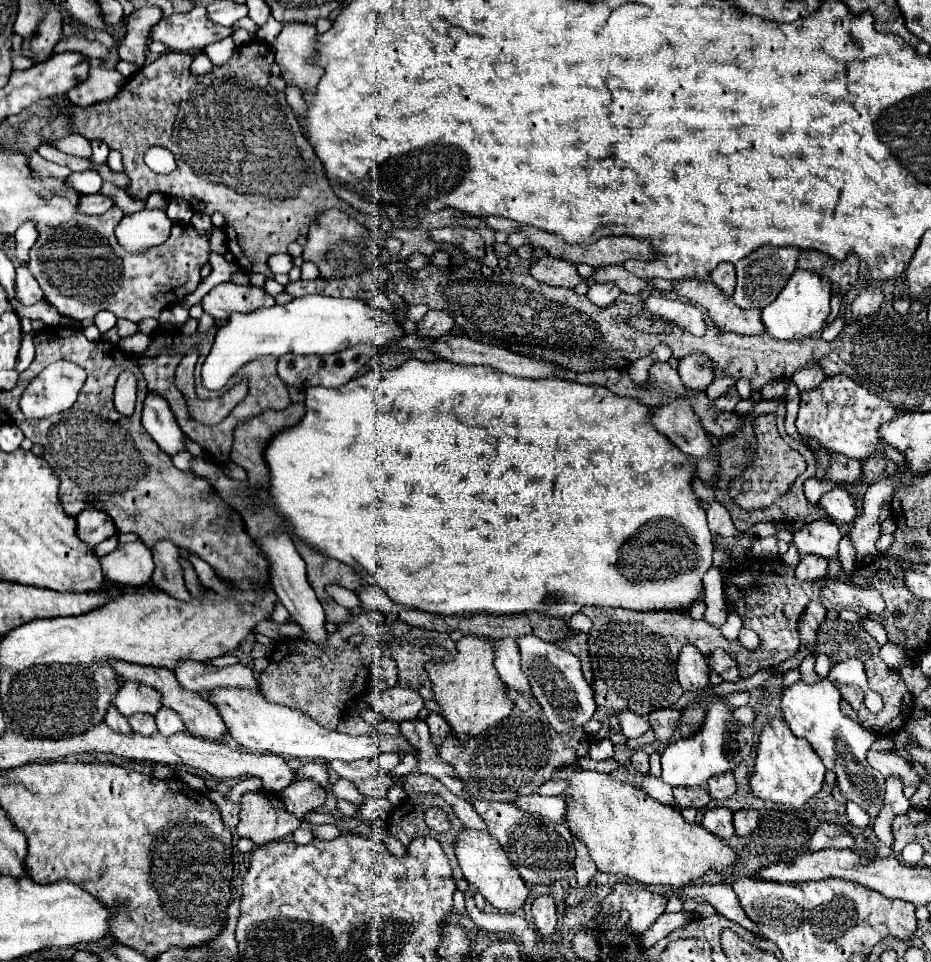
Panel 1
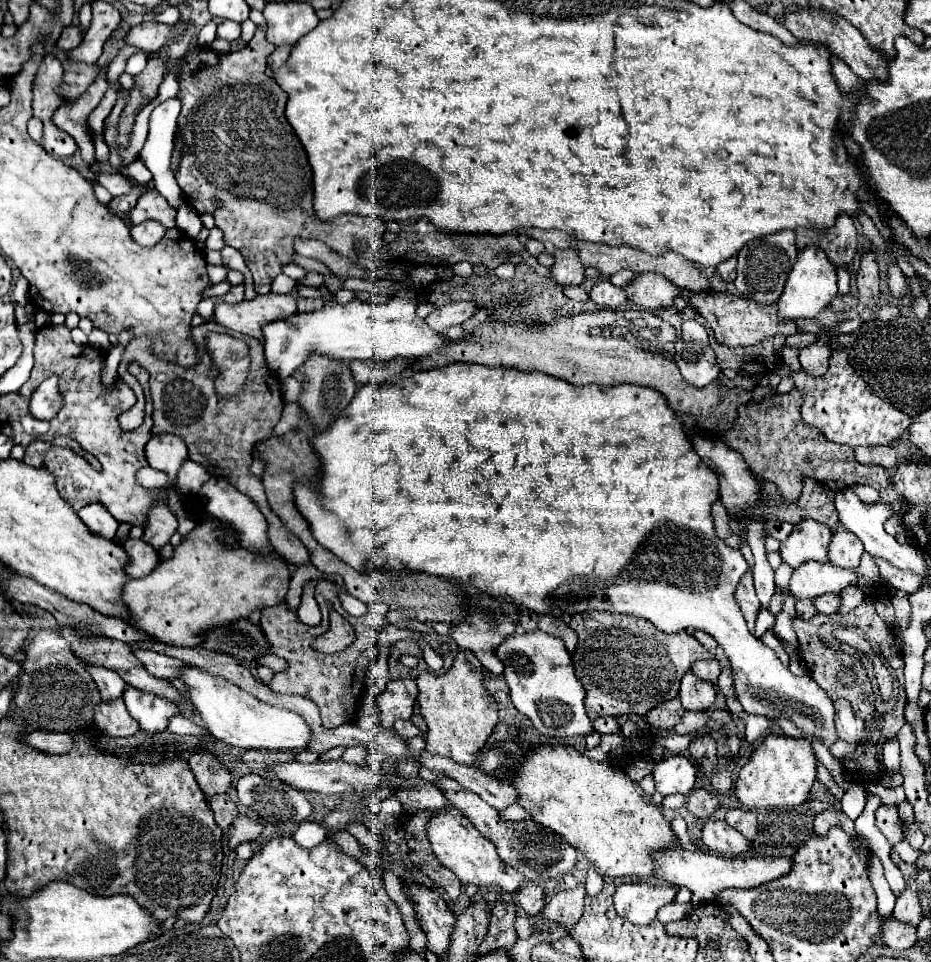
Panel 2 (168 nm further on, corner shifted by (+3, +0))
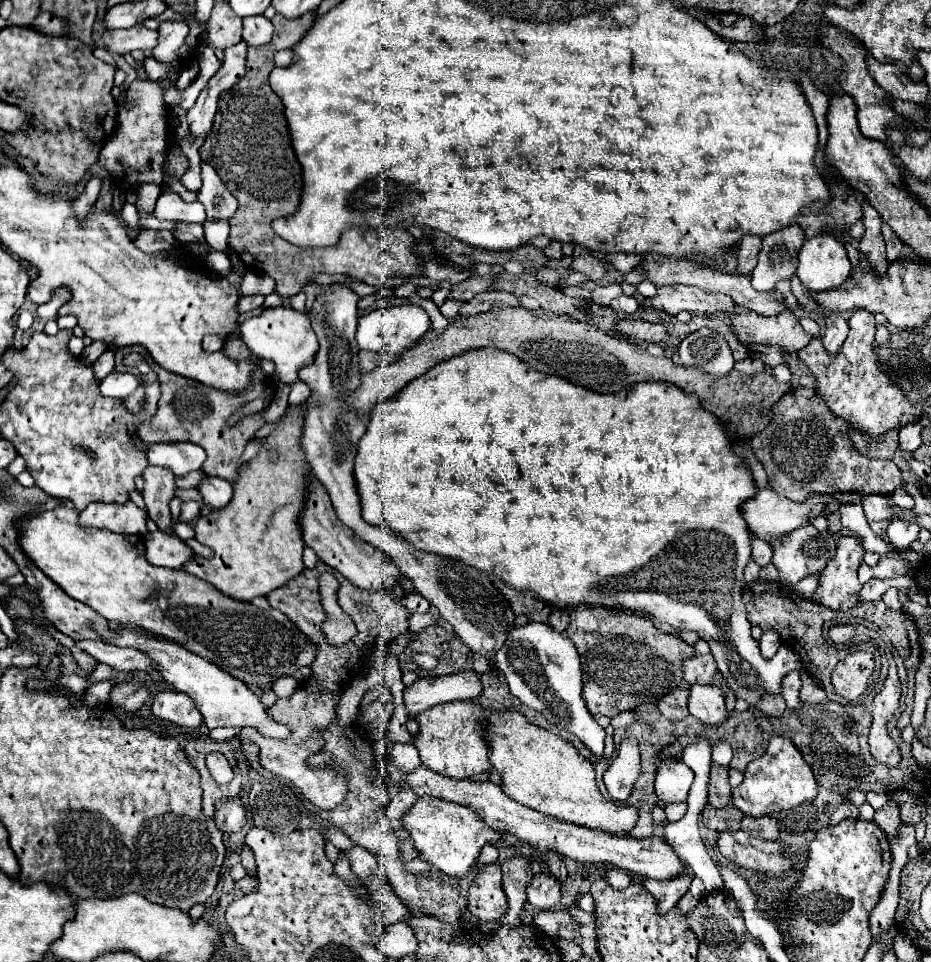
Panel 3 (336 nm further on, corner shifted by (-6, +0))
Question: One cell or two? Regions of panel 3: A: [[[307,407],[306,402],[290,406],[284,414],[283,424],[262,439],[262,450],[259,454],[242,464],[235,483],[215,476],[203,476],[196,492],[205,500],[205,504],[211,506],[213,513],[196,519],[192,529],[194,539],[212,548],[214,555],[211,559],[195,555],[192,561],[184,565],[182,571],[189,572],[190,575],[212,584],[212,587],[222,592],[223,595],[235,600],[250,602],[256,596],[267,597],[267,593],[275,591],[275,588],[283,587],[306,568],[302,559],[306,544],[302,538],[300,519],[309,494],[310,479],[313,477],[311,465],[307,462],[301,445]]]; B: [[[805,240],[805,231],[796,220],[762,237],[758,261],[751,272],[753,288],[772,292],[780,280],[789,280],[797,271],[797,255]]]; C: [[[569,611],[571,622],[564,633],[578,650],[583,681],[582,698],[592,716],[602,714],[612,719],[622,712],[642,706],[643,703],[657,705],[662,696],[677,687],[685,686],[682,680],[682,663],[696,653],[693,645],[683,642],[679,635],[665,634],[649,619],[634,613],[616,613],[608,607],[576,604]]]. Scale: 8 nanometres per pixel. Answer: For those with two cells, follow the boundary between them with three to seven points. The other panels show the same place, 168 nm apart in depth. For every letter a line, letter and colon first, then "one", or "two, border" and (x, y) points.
A: two, border (234, 483), (232, 485), (232, 495), (228, 503), (220, 509), (213, 511)
B: one
C: one

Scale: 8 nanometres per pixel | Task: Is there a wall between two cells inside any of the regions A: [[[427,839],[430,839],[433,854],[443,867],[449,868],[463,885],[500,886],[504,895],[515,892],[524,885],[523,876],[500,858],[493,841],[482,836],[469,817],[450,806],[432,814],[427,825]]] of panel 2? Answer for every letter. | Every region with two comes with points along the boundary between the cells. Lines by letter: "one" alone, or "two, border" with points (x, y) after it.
A: one

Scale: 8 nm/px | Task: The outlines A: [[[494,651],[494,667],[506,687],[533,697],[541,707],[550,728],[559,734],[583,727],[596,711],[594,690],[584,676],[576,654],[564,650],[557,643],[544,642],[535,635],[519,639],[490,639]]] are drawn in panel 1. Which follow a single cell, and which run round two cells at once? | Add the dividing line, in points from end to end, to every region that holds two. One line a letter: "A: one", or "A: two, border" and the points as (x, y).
A: two, border (516, 640), (520, 670), (527, 680), (529, 692), (532, 696)

